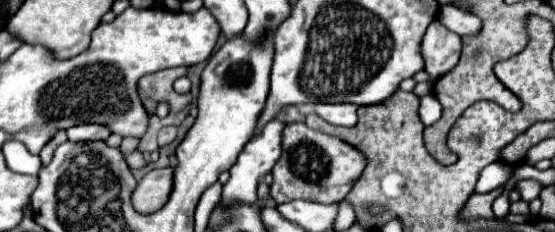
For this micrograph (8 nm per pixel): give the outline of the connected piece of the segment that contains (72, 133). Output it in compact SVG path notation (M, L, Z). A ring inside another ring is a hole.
M83 124L83 126L73 126L67 130L67 138L71 142L95 142L95 140L107 140L109 138L109 128L99 126L99 124Z

